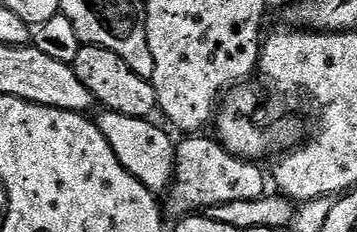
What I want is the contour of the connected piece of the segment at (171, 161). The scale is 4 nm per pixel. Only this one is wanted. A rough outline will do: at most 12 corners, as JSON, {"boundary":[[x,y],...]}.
{"boundary":[[95,115],[119,165],[168,192],[177,143],[152,118]]}

